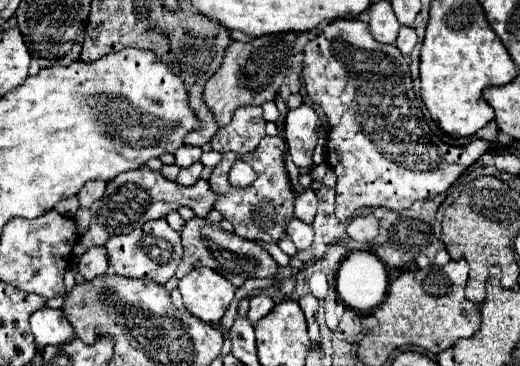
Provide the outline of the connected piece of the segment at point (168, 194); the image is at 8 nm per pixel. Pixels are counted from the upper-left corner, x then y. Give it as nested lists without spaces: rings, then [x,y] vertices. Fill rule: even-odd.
[[[146,166],[124,172],[124,174],[116,176],[112,182],[108,182],[104,196],[92,204],[90,228],[78,240],[78,246],[74,248],[74,256],[82,256],[92,246],[104,246],[108,242],[108,238],[112,238],[116,234],[128,234],[130,230],[142,226],[148,220],[164,218],[168,212],[178,210],[180,206],[188,206],[188,208],[192,208],[192,212],[198,218],[206,218],[214,210],[214,204],[216,204],[216,192],[212,192],[212,188],[206,180],[198,180],[194,186],[186,188],[186,186],[166,180],[160,172],[154,172]]]

